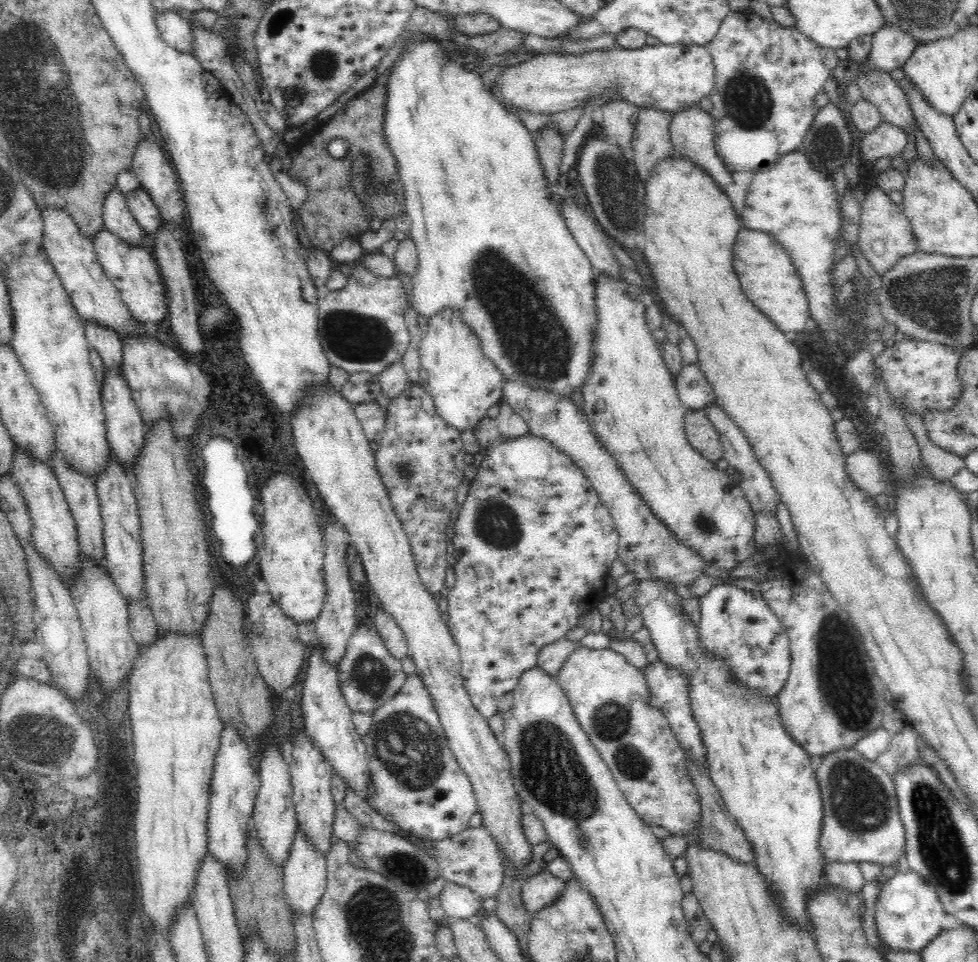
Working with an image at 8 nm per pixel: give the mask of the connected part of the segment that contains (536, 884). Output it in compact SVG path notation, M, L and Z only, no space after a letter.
M548 870L528 877L522 885L522 903L531 915L537 910L551 905L564 894L566 881L550 873Z

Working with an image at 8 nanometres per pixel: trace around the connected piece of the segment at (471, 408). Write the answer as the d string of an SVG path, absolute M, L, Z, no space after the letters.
M447 308L440 310L440 314L428 319L428 328L422 333L419 342L419 363L421 368L428 371L428 392L432 395L436 413L446 421L446 424L458 429L470 430L488 412L488 408L502 400L503 385L506 381L500 370L487 357L484 356L480 339L476 333L464 323L459 310Z

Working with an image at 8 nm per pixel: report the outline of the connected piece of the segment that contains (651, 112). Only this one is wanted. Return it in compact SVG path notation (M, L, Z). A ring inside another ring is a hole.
M656 107L640 108L637 123L631 138L632 161L640 178L645 182L658 160L674 156L669 135L672 111Z

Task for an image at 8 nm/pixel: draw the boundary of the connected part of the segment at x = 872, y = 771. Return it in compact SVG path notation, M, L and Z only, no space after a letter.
M854 747L824 754L815 772L822 797L824 816L820 824L820 851L829 862L874 862L886 866L905 859L904 825L900 819L895 783L875 761L866 760Z

